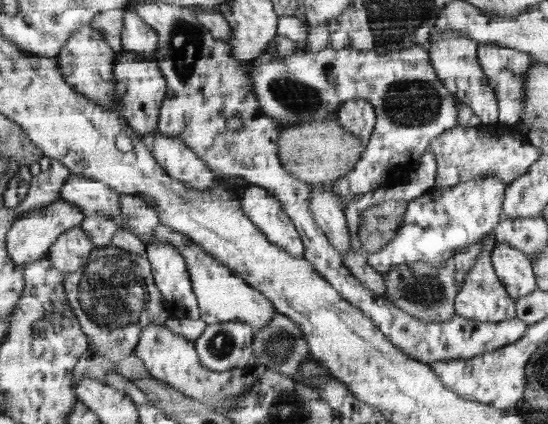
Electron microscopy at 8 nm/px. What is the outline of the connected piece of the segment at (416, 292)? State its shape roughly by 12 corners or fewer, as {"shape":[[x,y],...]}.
{"shape":[[461,249],[443,266],[397,266],[386,298],[425,324],[453,320],[483,252]]}

